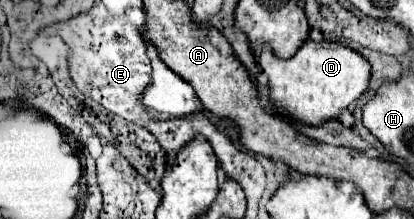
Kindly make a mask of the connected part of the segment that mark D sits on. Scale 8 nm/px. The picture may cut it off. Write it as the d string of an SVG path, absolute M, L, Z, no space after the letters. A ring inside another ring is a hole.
M308 39L290 59L278 59L264 49L258 63L268 75L270 103L280 115L304 125L322 125L336 119L344 109L352 107L370 85L370 63L356 51L326 41L314 43Z

